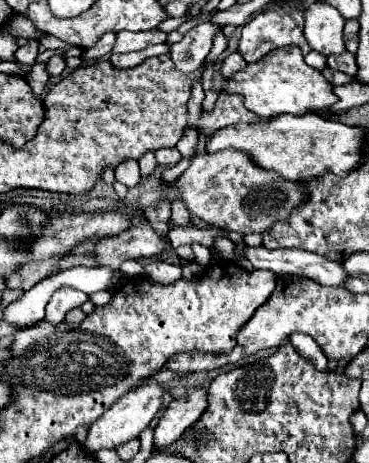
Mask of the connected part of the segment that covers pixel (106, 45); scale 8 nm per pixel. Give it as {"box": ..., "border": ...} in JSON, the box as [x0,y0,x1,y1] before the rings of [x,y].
{"box":[81,33,115,61],"border":[[[105,33],[93,47],[89,49],[83,49],[83,55],[81,59],[85,61],[95,61],[95,59],[103,59],[111,53],[113,49],[113,43],[115,43],[115,33]]]}

